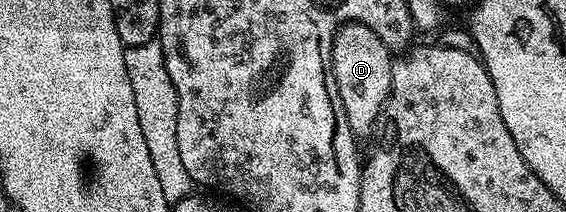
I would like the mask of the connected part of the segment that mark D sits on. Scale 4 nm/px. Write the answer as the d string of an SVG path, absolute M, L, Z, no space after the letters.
M346 22L336 31L332 41L332 71L346 120L357 139L364 140L381 121L384 105L390 96L393 61L393 51L380 39L378 32L366 28L366 24Z

